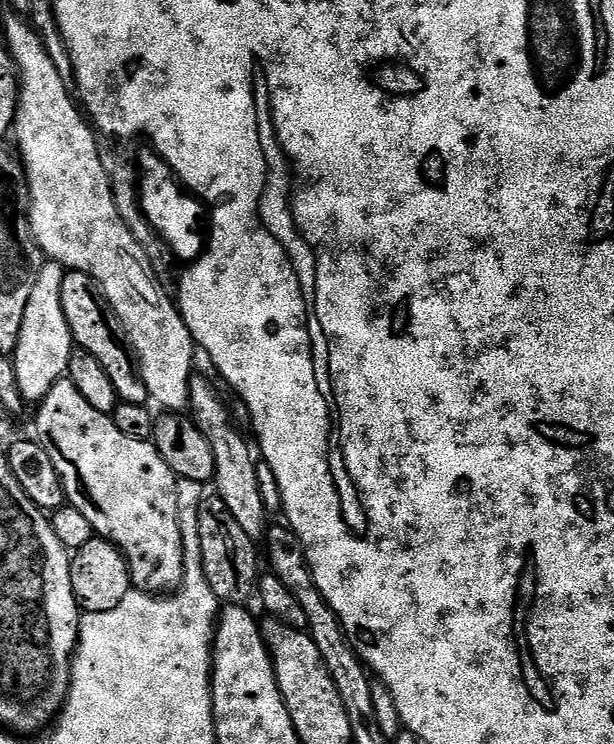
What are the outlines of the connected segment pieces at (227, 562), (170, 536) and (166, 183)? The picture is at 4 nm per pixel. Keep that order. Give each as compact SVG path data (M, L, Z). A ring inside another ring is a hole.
M205 495L204 500L198 506L198 538L202 542L202 566L206 574L206 582L210 582L210 590L214 590L214 594L225 605L247 605L249 603L247 600L251 596L253 599L258 588L257 545L248 537L246 530L242 530L242 526L238 526L238 518L234 518L234 514L230 514L226 502L222 502L222 498L218 495Z
M67 378L57 382L50 394L39 401L37 408L40 409L36 412L34 436L42 450L50 454L50 462L54 462L58 478L62 478L67 503L82 510L82 515L89 520L93 533L99 539L118 546L128 563L133 589L168 594L179 588L184 577L184 543L178 522L178 478L170 466L166 466L162 454L158 454L155 443L122 434L111 415L94 410L94 406L90 406L90 402L78 394L78 386L74 386L74 382Z
M148 150L144 156L144 172L138 176L140 207L143 209L146 222L157 235L165 240L177 261L183 262L187 268L196 268L200 260L205 260L207 251L214 247L216 241L216 203L214 198L204 196L184 176L180 176L180 168L168 160L168 156L156 154Z

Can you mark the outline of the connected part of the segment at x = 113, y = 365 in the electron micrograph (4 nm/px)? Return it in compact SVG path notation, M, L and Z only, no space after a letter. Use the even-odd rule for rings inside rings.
M65 271L62 282L62 308L72 331L75 347L84 348L94 354L98 362L102 362L102 370L110 374L110 382L114 382L117 397L126 404L147 405L150 397L135 351L128 342L115 310L111 308L95 279L86 273Z

